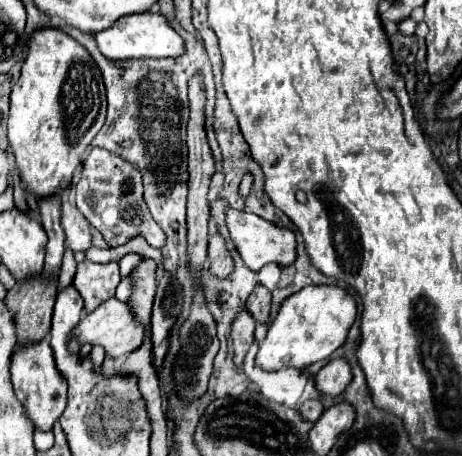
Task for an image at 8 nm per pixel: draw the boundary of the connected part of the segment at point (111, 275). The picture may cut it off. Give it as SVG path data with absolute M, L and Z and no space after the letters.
M80 262L76 276L74 276L74 286L84 298L84 310L92 312L98 308L102 302L114 296L116 286L120 284L120 270L118 262L108 262L108 264L94 264L94 262Z

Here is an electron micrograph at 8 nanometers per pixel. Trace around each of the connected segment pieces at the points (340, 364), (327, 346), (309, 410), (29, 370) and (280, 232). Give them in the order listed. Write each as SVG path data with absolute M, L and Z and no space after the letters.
M336 358L330 360L324 368L320 368L320 372L314 376L314 384L316 390L322 396L330 396L336 398L344 392L344 388L348 386L348 382L352 380L352 372L350 366L344 358Z
M306 286L304 290L288 296L276 318L268 324L268 336L260 342L256 366L264 372L282 368L304 370L328 358L338 346L344 344L348 330L356 318L354 298L340 286Z
M308 400L308 402L304 402L304 404L298 408L298 412L300 412L300 416L302 416L304 420L316 422L316 420L320 418L320 414L324 412L324 408L322 408L322 404L316 402L316 400Z
M44 338L42 342L30 344L30 346L16 346L14 354L12 354L10 374L12 374L14 394L22 402L22 406L26 410L26 416L32 420L32 424L38 430L50 432L54 422L60 418L60 414L66 408L68 382L64 380L64 376L56 368L54 352L52 352L52 346L50 346L48 338Z
M226 208L226 226L228 226L228 232L230 232L230 240L236 246L240 258L254 272L258 272L268 262L276 262L280 266L288 266L296 258L296 252L294 252L296 238L294 238L294 234L290 230L286 230L286 228L278 228L276 224L262 220L256 214L240 212L240 210L234 210L234 208Z

